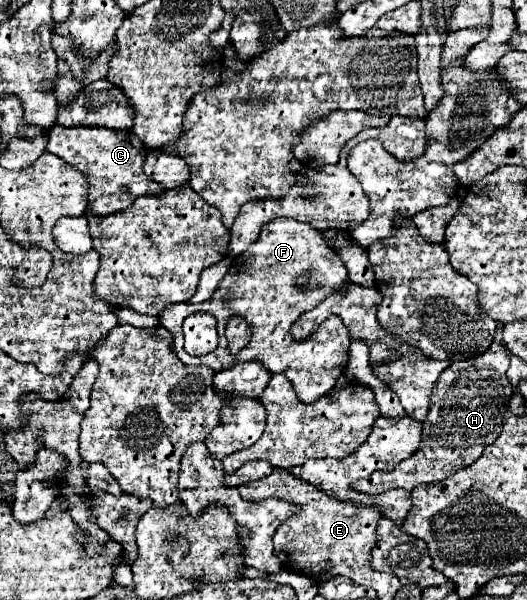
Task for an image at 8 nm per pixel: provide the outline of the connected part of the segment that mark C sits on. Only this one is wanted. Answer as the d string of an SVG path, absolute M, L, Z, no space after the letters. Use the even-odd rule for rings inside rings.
M54 126L50 128L46 152L66 160L70 166L78 168L86 176L90 186L88 202L94 216L108 216L126 210L140 196L158 196L164 192L160 184L144 174L142 164L148 150L132 130Z

